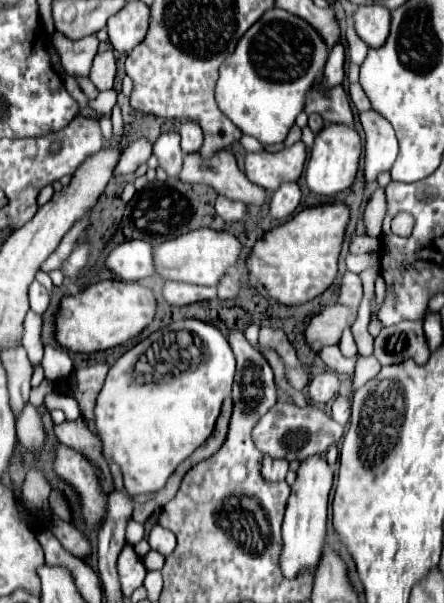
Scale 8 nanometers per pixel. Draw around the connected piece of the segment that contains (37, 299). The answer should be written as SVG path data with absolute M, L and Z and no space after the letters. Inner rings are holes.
M37 280L31 284L29 288L29 302L31 302L31 308L37 312L37 314L43 314L49 306L49 292L43 284L39 284Z

